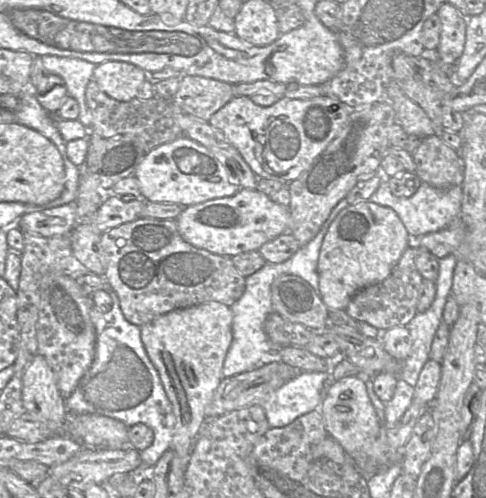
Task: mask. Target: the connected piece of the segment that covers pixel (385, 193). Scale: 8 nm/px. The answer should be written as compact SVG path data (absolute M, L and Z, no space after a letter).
M383 177L379 188L368 201L394 210L411 239L419 239L428 233L442 230L459 217L462 201L462 185L455 185L449 189L438 189L425 182L421 182L419 188L412 196L402 198L392 194L388 178L390 177Z

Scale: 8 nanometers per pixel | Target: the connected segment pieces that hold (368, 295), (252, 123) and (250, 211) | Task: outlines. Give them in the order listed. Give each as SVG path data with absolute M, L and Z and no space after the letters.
M412 240L394 266L391 274L382 282L358 291L346 307L347 314L356 321L366 322L378 330L406 326L418 313L417 305L423 279L415 265L417 240Z
M235 96L209 119L209 125L233 145L258 178L267 178L289 184L297 179L337 136L346 122L351 108L332 96L309 99L280 97L267 107L254 104L247 96Z
M240 188L233 196L185 207L175 220L180 236L187 243L217 255L233 257L258 251L263 244L287 232L290 211L289 207L273 202L257 189Z

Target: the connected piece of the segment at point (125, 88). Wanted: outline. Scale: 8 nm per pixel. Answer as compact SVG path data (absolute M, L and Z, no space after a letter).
M121 61L103 62L93 72L93 80L99 89L121 102L134 99L140 85L147 78L148 74L141 68Z

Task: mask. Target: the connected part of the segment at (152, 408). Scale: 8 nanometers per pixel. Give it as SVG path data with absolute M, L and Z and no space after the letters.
M112 296L111 299L112 299L111 310L107 313L102 313L93 305L92 298L91 298L91 308L90 308L89 314L90 314L91 322L95 328L95 333L96 333L95 356L94 356L94 360L91 364L91 366L88 368L88 370L85 372L85 374L80 378L74 391L69 396L65 397L64 401L65 401L66 412L67 412L67 414L70 414L70 415L85 414L86 413L86 414L96 414L96 415L110 417L110 418L113 418L113 419L116 419L118 421L122 422L127 428L129 428L130 426L133 426L135 424L138 424L138 423L145 424L146 426L150 427L153 431L153 434L154 434L153 442L147 449L139 452L140 458L141 458L141 467L134 470L134 471L145 471L145 473L146 473L147 471L150 471L152 469L152 467L156 464L156 462L164 454L164 452L166 452L168 449L170 449L171 441L173 438L175 417L172 412L172 404L166 396L166 393L165 393L163 385L161 383L159 374L158 374L156 368L154 367L153 363L150 361L150 359L145 351L145 348L142 344L140 327L138 327L134 324L131 324L130 322L128 322L124 318L124 315L123 315L121 308L120 308L120 302L119 302L119 299L117 296Z

